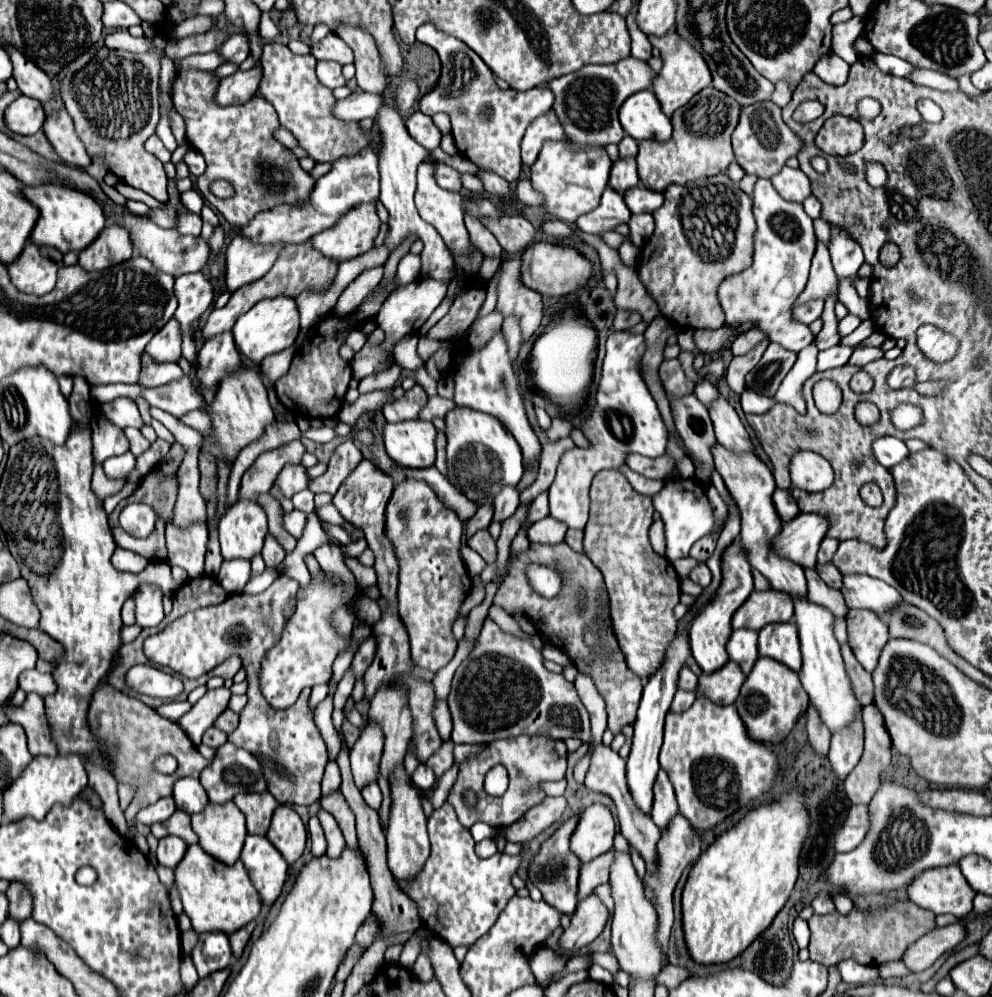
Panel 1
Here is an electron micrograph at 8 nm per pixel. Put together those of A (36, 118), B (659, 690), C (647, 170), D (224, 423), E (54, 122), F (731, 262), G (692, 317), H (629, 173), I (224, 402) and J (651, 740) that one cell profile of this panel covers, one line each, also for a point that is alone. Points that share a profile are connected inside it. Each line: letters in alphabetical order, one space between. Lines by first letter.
A
B J
C
D I
E
F G
H

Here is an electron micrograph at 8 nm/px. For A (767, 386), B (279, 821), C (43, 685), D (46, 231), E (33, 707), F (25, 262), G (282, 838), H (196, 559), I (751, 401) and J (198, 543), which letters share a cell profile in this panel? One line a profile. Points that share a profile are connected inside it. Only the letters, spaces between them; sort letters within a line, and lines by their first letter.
A
B G
C
D
E
F
H J
I

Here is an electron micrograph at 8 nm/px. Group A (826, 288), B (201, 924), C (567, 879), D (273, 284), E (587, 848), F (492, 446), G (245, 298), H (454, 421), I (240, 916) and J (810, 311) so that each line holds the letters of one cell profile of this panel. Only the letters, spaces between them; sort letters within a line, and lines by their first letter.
A
B I
C
D G
E
F H
J

